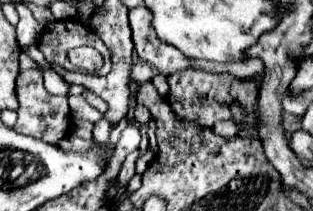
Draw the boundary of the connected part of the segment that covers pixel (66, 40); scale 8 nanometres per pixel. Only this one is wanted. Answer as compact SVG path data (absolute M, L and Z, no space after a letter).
M58 20L50 26L44 28L42 36L40 36L40 52L44 54L44 58L52 64L60 64L66 70L72 70L72 64L66 58L66 52L78 44L90 44L96 50L100 50L104 63L103 66L95 72L98 76L106 76L112 67L110 60L110 52L108 48L104 48L102 40L96 36L96 32L92 32L88 26L84 26L78 20Z

